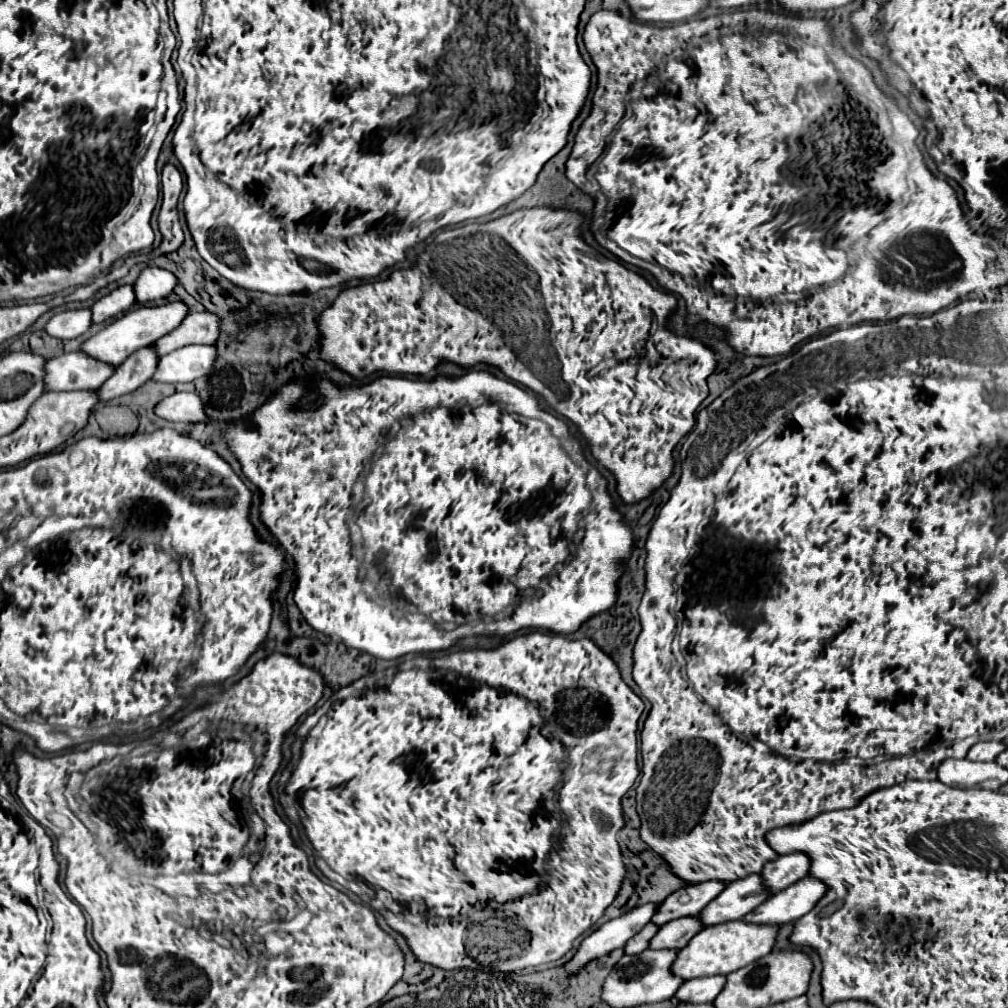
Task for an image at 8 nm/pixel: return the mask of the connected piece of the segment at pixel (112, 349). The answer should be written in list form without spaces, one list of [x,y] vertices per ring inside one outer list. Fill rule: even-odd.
[[[172,302],[172,304],[164,304],[164,306],[142,306],[136,310],[130,310],[124,316],[120,316],[118,320],[114,320],[112,324],[108,324],[98,334],[84,340],[80,346],[80,352],[86,354],[88,358],[98,360],[98,362],[118,366],[132,352],[150,346],[152,342],[156,342],[158,338],[168,334],[172,328],[176,328],[182,322],[184,314],[188,314],[188,308],[182,302]]]

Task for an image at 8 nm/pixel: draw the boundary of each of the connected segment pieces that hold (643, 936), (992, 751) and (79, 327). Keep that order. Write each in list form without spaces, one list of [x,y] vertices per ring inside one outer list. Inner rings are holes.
[[[646,924],[636,936],[632,936],[632,940],[626,942],[624,954],[630,954],[630,956],[632,956],[632,954],[640,954],[642,950],[646,950],[646,948],[648,948],[648,942],[650,942],[652,934],[656,934],[656,930],[658,930],[658,926]]]
[[[976,742],[970,750],[968,750],[968,754],[966,754],[966,758],[968,760],[978,760],[978,762],[990,762],[990,760],[994,760],[1002,750],[1004,750],[1006,746],[1002,744],[1002,742]]]
[[[78,308],[78,310],[64,310],[56,316],[52,316],[46,324],[46,332],[52,338],[60,340],[72,340],[82,336],[90,328],[90,310],[88,308]]]

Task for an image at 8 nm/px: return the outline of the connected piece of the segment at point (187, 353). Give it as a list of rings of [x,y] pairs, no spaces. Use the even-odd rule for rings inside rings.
[[[184,346],[160,358],[152,380],[168,384],[192,382],[196,378],[208,376],[212,372],[214,360],[216,360],[214,346]]]

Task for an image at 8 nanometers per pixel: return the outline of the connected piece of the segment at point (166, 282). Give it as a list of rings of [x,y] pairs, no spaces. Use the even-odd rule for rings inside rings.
[[[146,268],[146,270],[142,270],[142,274],[138,276],[138,280],[134,284],[136,300],[140,304],[148,304],[154,300],[168,298],[176,284],[178,284],[178,280],[172,272],[168,272],[164,268]]]

